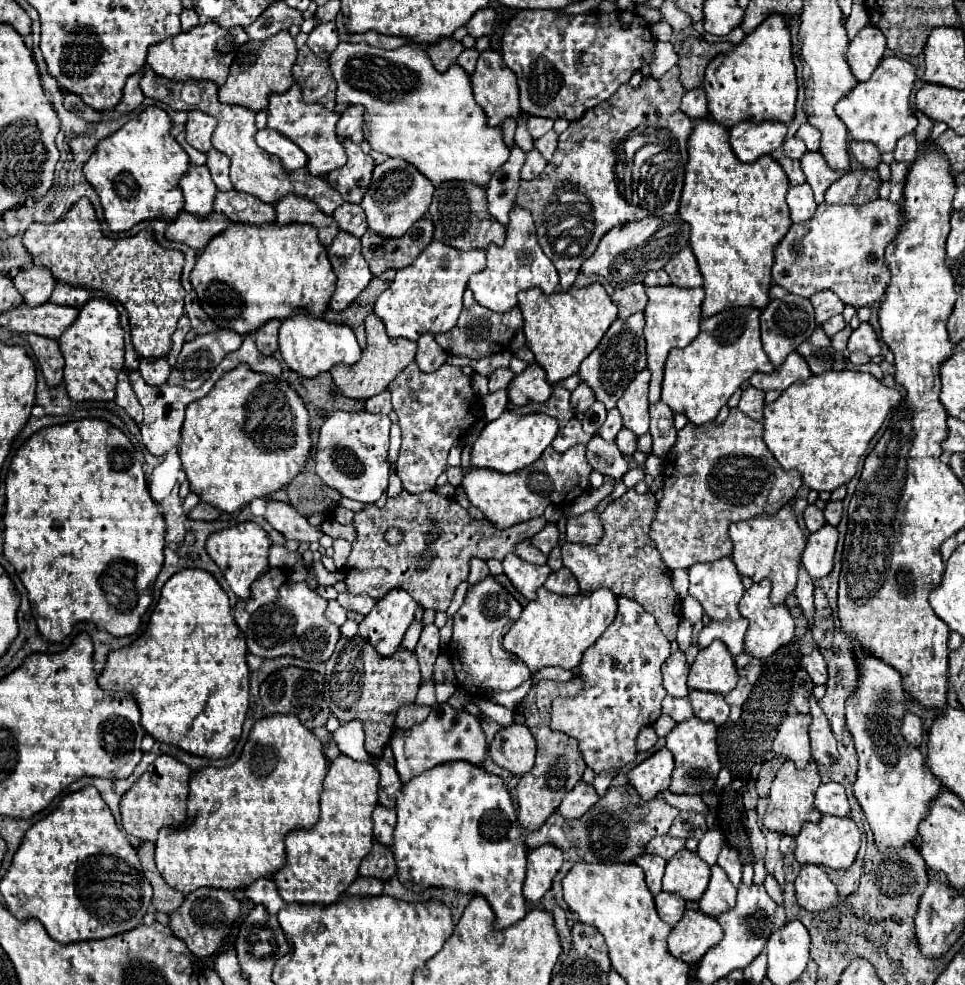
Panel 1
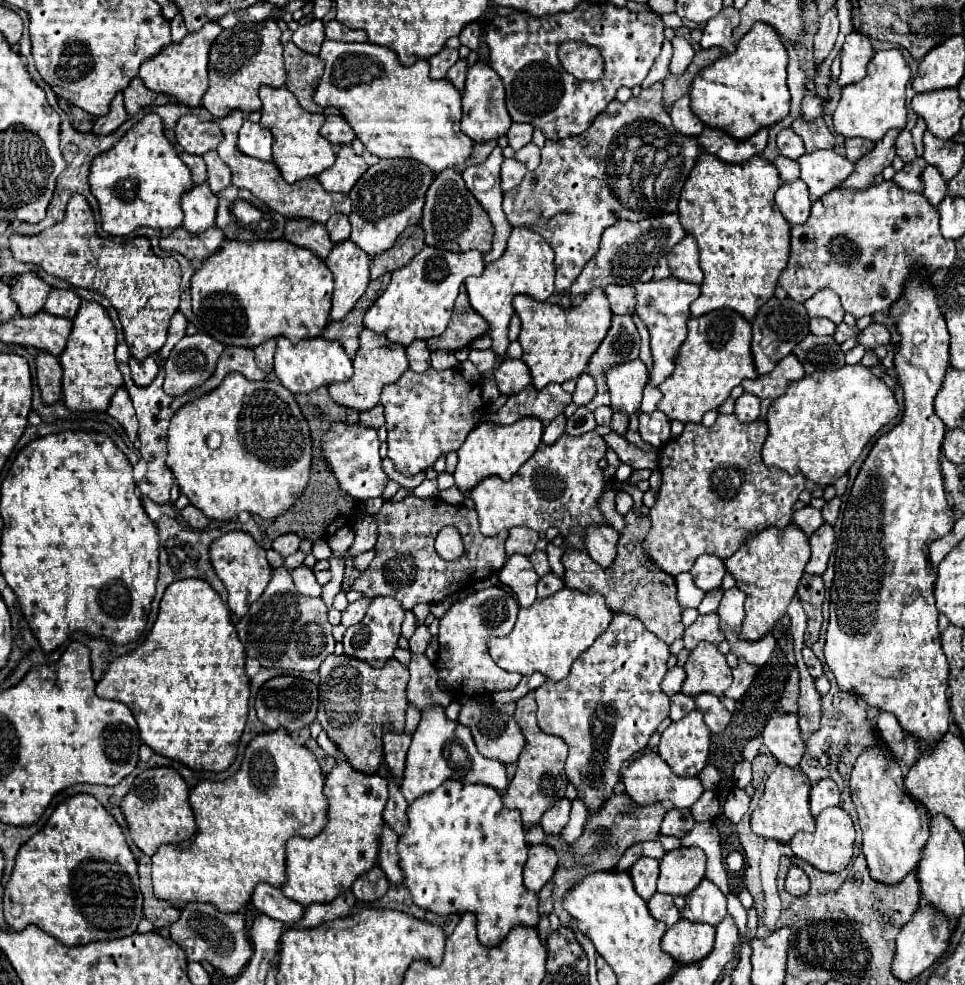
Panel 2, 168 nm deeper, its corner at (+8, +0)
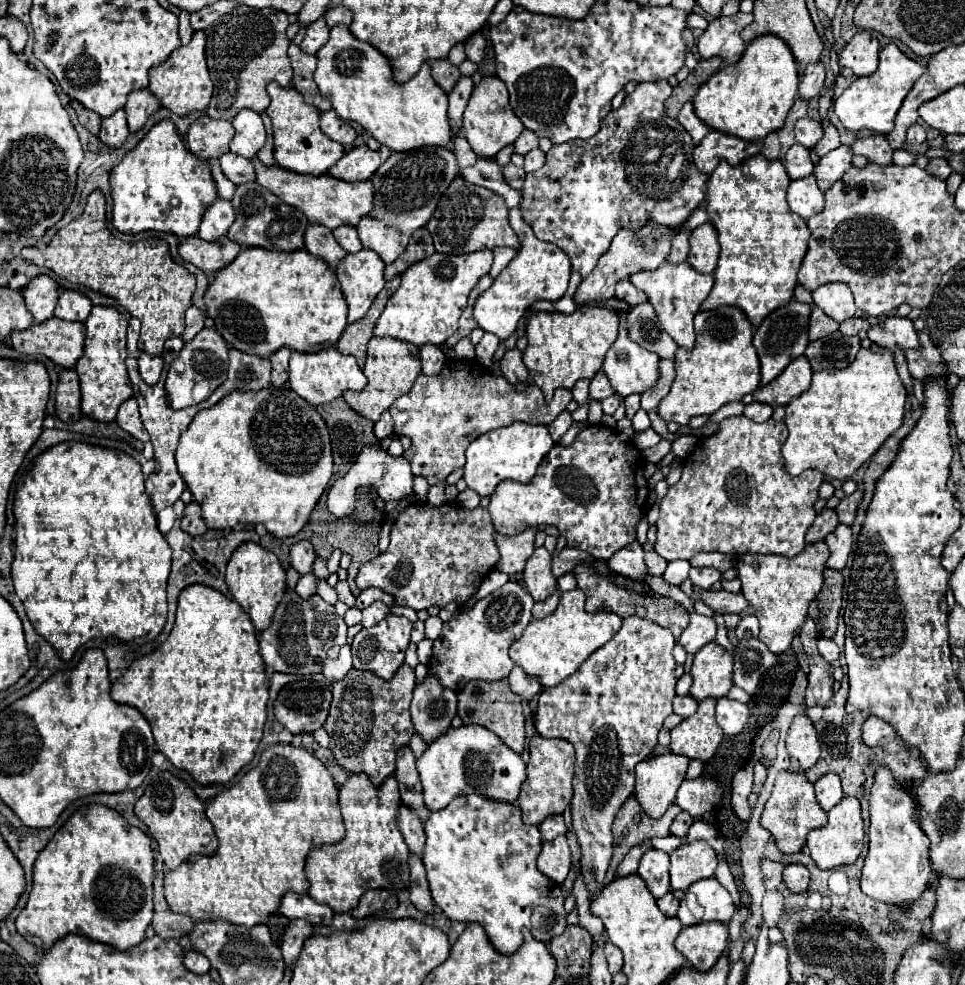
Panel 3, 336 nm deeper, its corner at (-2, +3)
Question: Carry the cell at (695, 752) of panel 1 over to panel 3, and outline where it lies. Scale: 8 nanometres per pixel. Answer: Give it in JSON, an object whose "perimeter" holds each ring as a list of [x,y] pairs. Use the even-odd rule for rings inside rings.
{"perimeter":[[[715,699],[701,701],[697,713],[691,719],[683,719],[675,729],[671,729],[673,753],[699,761],[713,757],[717,745],[723,739],[723,731],[715,723],[715,705]]]}

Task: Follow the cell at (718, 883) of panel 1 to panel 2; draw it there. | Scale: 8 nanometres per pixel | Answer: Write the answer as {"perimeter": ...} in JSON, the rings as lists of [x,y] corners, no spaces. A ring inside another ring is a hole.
{"perimeter":[[[703,878],[701,884],[685,900],[687,906],[681,916],[691,922],[705,922],[717,926],[727,914],[725,894],[707,878]]]}

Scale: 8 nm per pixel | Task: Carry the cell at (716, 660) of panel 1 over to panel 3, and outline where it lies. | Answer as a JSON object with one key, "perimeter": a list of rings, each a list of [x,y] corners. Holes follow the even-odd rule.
{"perimeter":[[[711,641],[695,653],[689,673],[693,677],[691,697],[697,701],[725,697],[733,687],[733,655]]]}

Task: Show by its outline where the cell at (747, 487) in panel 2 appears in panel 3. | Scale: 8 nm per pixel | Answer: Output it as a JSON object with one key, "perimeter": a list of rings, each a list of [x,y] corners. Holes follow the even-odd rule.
{"perimeter":[[[741,415],[719,425],[719,433],[699,441],[685,461],[681,479],[661,499],[655,551],[667,561],[711,551],[731,557],[745,553],[799,555],[805,549],[805,533],[817,517],[813,505],[819,501],[823,473],[815,469],[799,477],[787,473],[781,455],[787,439],[783,421],[755,423]]]}

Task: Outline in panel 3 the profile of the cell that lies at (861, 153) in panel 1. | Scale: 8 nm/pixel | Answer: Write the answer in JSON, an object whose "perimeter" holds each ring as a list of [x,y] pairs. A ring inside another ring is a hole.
{"perimeter":[[[871,135],[865,139],[857,139],[853,143],[853,153],[865,155],[871,163],[879,163],[879,165],[891,165],[893,163],[893,147],[887,143],[885,137],[879,135]]]}

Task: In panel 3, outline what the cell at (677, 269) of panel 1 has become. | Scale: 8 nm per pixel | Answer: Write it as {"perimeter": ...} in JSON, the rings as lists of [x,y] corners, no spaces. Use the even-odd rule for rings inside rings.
{"perimeter":[[[707,221],[695,227],[689,243],[691,243],[691,251],[689,251],[687,263],[701,273],[713,273],[719,257],[719,241],[717,241],[717,231],[713,223]]]}

